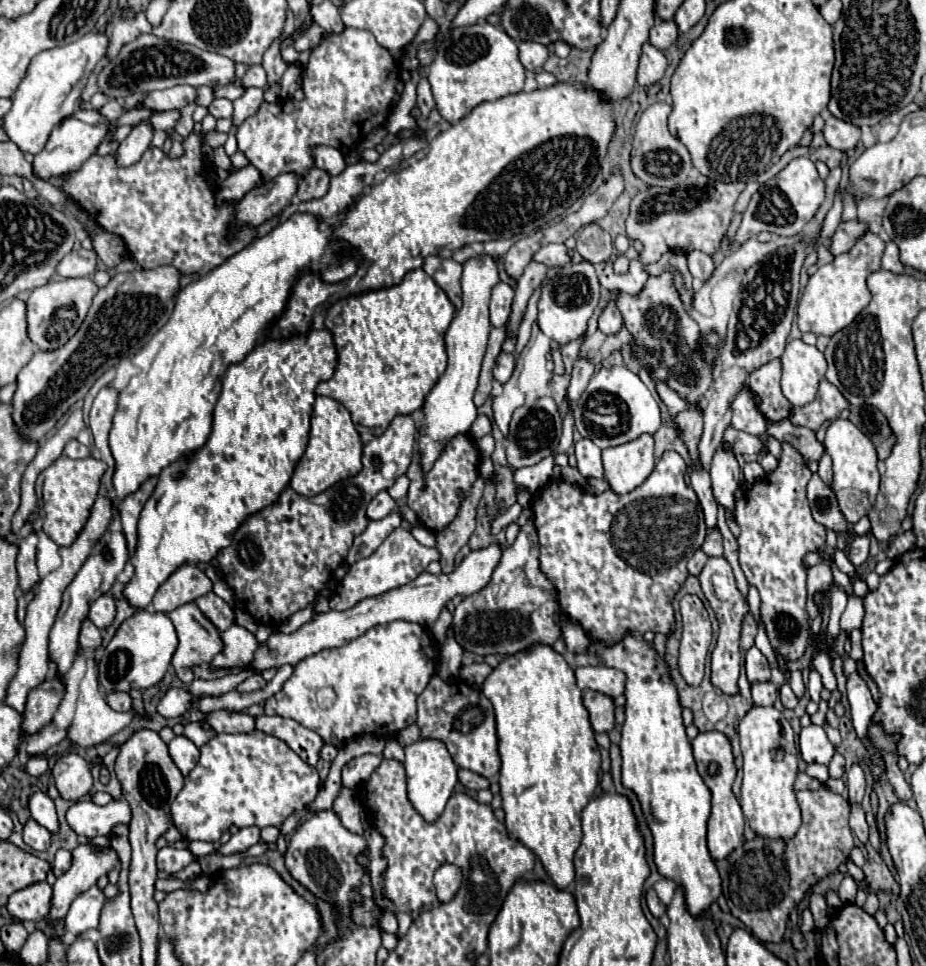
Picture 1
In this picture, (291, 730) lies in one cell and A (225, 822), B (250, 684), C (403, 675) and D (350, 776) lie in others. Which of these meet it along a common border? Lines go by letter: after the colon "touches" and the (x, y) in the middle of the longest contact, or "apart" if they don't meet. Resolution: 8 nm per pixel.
A: touches (287, 745)
B: apart
C: touches (298, 722)
D: apart

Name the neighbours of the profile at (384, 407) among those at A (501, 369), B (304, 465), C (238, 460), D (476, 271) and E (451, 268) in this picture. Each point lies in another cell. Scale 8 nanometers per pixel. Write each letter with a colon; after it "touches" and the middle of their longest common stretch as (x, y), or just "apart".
A: apart
B: touches (344, 408)
C: touches (336, 360)
D: touches (447, 359)
E: touches (444, 292)

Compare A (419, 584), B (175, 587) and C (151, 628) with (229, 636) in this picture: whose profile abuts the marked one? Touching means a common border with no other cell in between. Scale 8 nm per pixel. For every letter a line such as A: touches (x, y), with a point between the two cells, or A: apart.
A: touches (238, 665)
B: apart
C: apart

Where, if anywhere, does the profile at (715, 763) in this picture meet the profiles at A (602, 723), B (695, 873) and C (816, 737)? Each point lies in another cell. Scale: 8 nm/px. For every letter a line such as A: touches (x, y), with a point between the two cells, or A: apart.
A: apart
B: touches (710, 800)
C: apart

